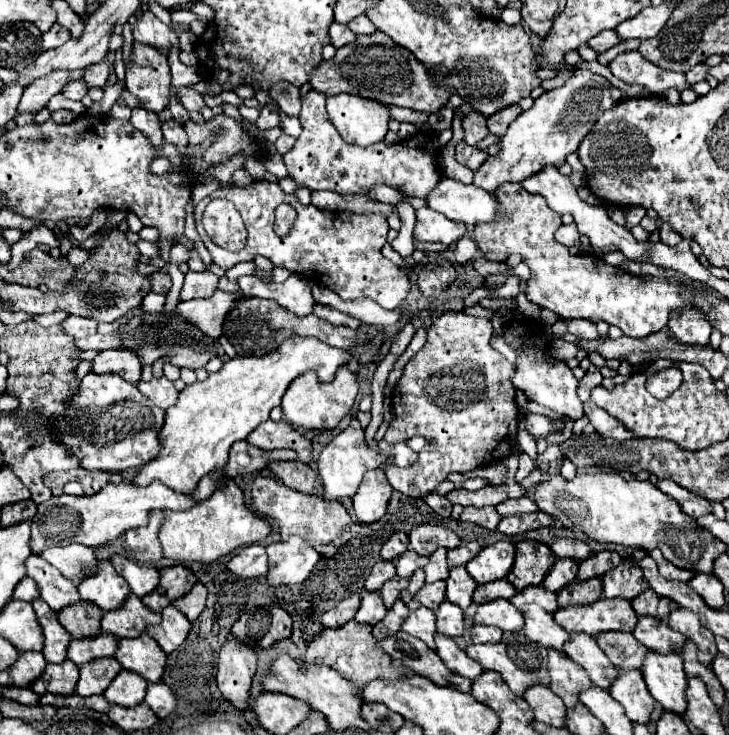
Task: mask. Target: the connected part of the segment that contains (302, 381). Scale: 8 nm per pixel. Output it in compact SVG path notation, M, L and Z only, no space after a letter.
M340 367L336 371L336 377L332 383L320 383L318 377L310 371L306 375L300 375L298 379L294 379L294 383L290 383L290 387L286 389L284 397L282 397L282 411L284 411L284 419L298 427L298 429L334 429L340 419L350 411L350 407L354 405L358 393L358 385L356 385L356 377L354 373L350 373L346 367Z

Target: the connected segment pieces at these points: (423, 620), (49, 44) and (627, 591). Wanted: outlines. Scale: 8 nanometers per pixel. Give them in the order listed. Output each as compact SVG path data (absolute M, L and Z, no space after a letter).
M418 607L414 611L410 611L410 615L404 619L402 623L402 631L422 639L430 649L434 649L434 613L426 607Z
M54 23L52 29L42 35L42 47L44 49L56 49L62 43L66 43L66 39L70 39L70 31L66 27L62 27L60 23Z
M622 561L618 567L602 575L602 587L604 587L604 597L634 599L636 595L648 589L648 583L642 575L642 569L636 563Z

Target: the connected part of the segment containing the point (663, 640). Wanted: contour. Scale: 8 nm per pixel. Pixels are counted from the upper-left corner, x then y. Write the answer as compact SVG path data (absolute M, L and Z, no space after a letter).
M638 617L638 623L632 631L632 635L644 643L648 649L654 651L680 651L682 643L686 641L686 637L680 631L674 631L666 621L656 619L656 617Z

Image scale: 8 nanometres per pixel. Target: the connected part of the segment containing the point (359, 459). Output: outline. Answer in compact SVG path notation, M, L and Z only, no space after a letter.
M352 419L352 423L338 435L334 437L320 453L318 461L316 461L316 473L318 479L322 483L322 491L324 491L324 499L342 499L342 497L352 497L362 481L362 475L368 469L376 469L380 465L386 463L386 455L374 451L372 447L366 445L364 441L364 429L360 427L360 423L356 419Z

